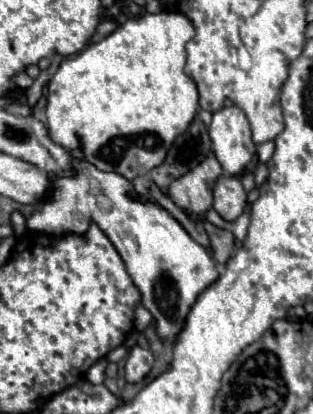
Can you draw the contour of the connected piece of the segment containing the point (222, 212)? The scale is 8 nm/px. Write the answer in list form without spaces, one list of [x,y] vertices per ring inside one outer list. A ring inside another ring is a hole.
[[[222,175],[214,185],[214,211],[224,221],[234,221],[246,207],[246,191],[232,175]]]

